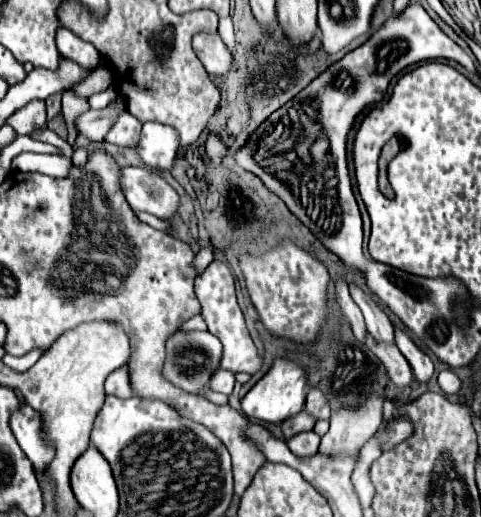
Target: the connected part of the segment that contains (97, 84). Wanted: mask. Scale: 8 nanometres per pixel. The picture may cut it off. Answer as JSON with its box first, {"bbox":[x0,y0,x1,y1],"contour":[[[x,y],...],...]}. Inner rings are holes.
{"bbox":[72,69,112,97],"contour":[[[96,69],[94,73],[88,75],[88,79],[78,83],[76,87],[72,87],[72,91],[76,91],[82,97],[90,97],[94,93],[104,91],[110,83],[112,83],[112,73],[108,69]]]}

